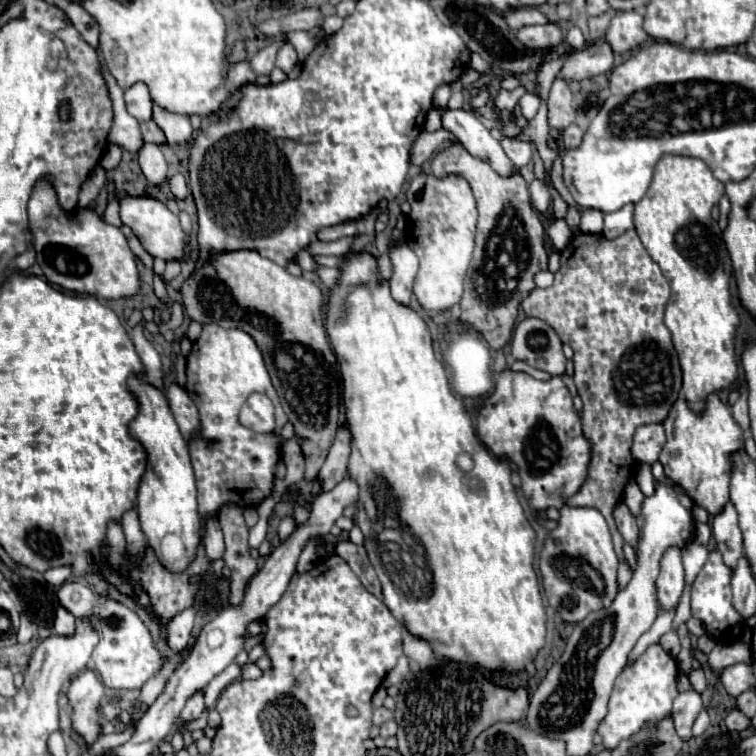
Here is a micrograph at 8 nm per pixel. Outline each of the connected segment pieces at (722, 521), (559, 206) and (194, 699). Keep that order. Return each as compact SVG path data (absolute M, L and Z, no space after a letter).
M732 501L724 505L724 509L712 519L712 533L716 539L716 547L724 557L724 563L734 569L738 557L742 557L742 533L738 527L738 513Z
M548 187L550 193L552 193L552 199L554 199L554 219L564 219L566 217L566 203L560 199L560 195L554 191L554 187Z
M198 691L198 695L192 695L186 701L186 707L180 713L180 721L194 721L204 711L204 691Z

